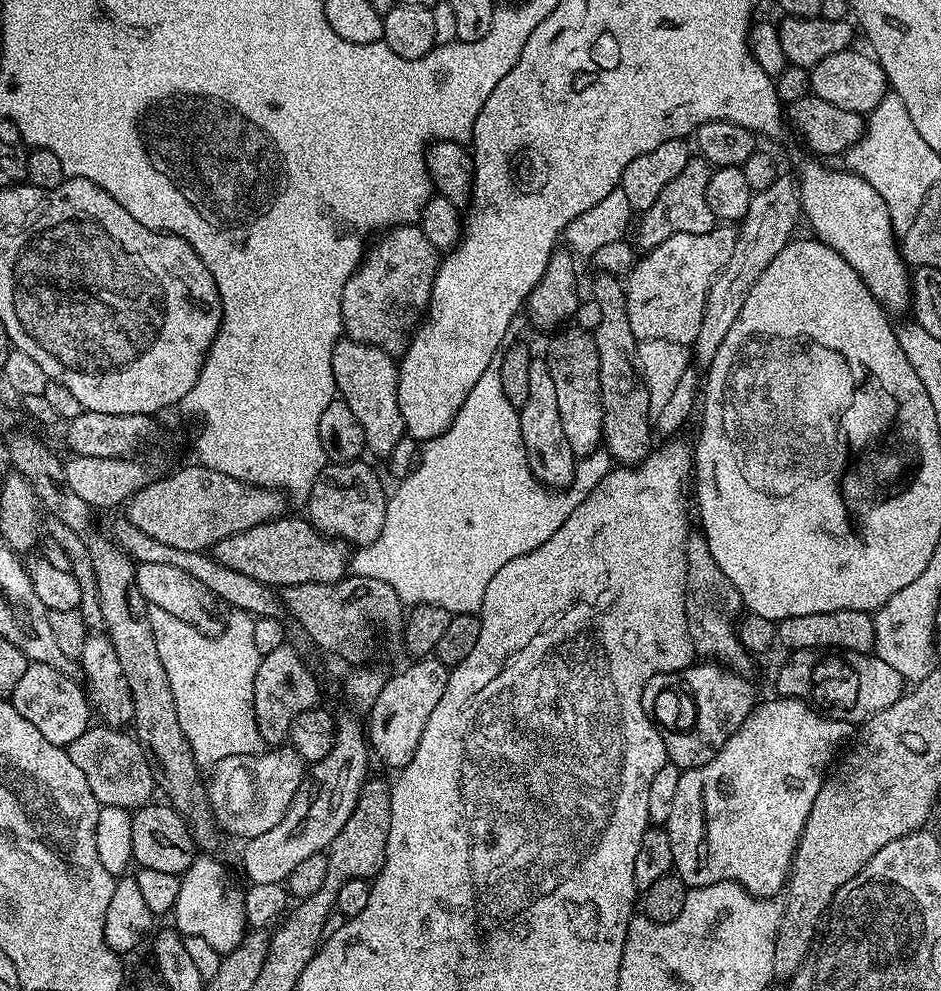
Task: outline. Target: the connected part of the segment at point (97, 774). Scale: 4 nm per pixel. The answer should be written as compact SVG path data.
M90 726L74 742L67 744L70 758L74 766L86 774L86 782L90 782L90 790L94 790L94 798L102 806L118 806L135 810L143 808L153 799L152 787L158 784L150 763L149 753L144 751L135 735L127 731L107 726Z

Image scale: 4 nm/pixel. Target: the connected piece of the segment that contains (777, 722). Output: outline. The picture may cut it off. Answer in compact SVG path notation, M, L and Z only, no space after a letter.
M775 699L768 700L765 704L764 701L757 703L756 707L752 709L752 713L746 718L746 722L742 722L742 726L738 726L738 730L728 739L726 746L722 746L722 750L718 750L718 754L714 758L710 758L710 762L706 762L706 766L686 768L680 773L678 791L674 793L674 806L670 810L670 818L666 827L670 834L674 872L684 880L688 888L708 888L723 880L732 880L736 884L741 884L752 896L772 898L785 887L788 881L788 874L792 870L792 859L796 853L796 843L800 841L800 835L806 826L810 806L814 806L814 798L818 798L818 790L824 785L826 773L833 761L837 759L836 751L847 742L851 732L853 735L854 728L851 724L841 720L831 720L829 716L817 712L807 700Z

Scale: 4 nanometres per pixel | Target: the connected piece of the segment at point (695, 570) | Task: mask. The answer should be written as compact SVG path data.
M692 534L688 538L688 597L684 605L688 615L688 633L697 653L733 670L744 670L750 653L744 648L737 632L738 617L742 612L740 595L734 582L730 582L730 578L722 574L718 562L714 562L708 543L700 534Z

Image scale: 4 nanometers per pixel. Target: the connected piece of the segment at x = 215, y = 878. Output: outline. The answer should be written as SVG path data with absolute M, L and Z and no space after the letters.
M200 854L189 868L180 876L178 902L174 909L174 927L181 936L202 938L222 954L233 952L244 941L246 921L244 919L244 902L239 891L224 885L220 877L220 864L211 860L211 855Z

